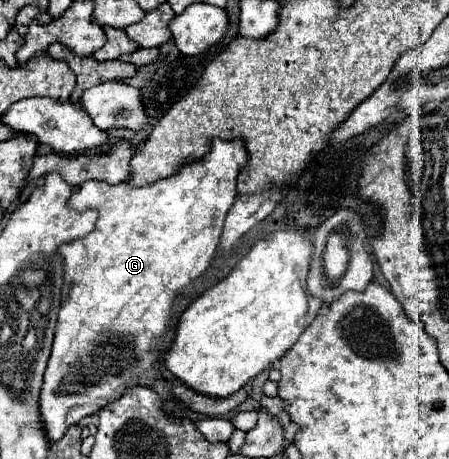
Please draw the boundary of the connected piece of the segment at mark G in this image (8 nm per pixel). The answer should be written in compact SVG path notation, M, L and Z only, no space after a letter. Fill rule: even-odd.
M215 139L211 143L211 153L207 153L201 163L185 165L177 175L149 187L89 181L73 191L67 207L79 213L93 209L99 217L95 229L87 237L59 247L65 271L63 303L57 315L53 349L41 387L41 415L51 443L59 441L71 425L77 425L81 419L119 399L125 389L151 385L151 375L163 357L163 337L169 331L173 303L179 293L209 267L217 249L221 225L237 197L237 175L245 163L247 151L239 139Z

